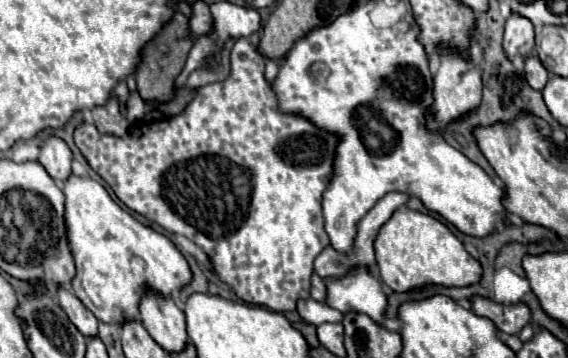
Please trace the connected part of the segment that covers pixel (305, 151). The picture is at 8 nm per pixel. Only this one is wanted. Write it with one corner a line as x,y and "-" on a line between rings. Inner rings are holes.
236,42
234,50
232,50
232,66
234,68
232,68
230,78
224,80
224,82
214,82
214,84
206,84
206,86
198,88
194,100
180,114
176,114
172,118
164,118
164,120
154,120
154,122
152,120
150,122
138,120
130,126
126,136
100,134
94,124
82,122
74,130
74,142
80,148
82,156
88,160
88,164
106,180
106,184
114,190
114,194
130,210
150,218
152,222
160,224
164,230
168,230
172,234
182,234
188,240
192,240
194,244
198,244
206,252
214,274
222,282
230,284
244,302
266,306
274,312
288,312
288,310
296,308
296,302
300,298
310,296
310,278
314,274
314,258
330,244
328,234
324,230
320,200
322,200
322,192
326,190
326,186
330,182
330,176
332,176
332,160
334,160
334,150
336,150
336,138
328,132
318,130
306,118
284,114
284,112
278,110
276,96
270,90
268,82
264,80
264,62
266,62
264,56
256,48
252,48
248,42

